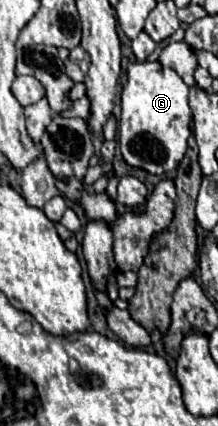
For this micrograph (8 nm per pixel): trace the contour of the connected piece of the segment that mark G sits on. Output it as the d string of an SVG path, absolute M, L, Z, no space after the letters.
M134 62L128 66L128 82L122 88L120 106L120 152L126 164L156 176L174 172L186 154L192 118L188 86L180 76L170 68L164 68L160 62Z

